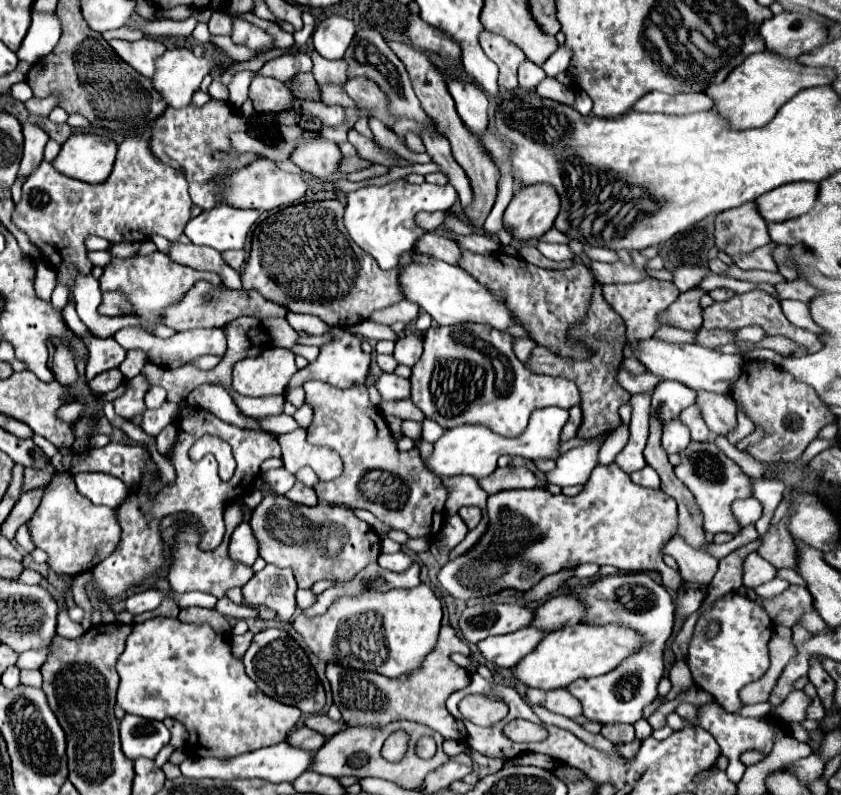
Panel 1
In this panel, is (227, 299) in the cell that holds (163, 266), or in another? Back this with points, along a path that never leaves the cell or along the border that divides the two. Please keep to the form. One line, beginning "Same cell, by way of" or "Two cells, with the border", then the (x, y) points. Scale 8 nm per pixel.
Two cells, with the border (163, 324), (161, 313), (170, 306), (177, 304), (179, 299), (184, 297), (196, 282), (205, 280), (213, 283), (215, 287), (221, 287), (221, 285)

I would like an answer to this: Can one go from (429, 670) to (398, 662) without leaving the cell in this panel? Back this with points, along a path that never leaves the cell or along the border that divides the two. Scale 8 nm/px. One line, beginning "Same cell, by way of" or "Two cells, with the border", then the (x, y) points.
Two cells, with the border (360, 670), (377, 672), (388, 678), (399, 678), (402, 674), (412, 673), (416, 668), (420, 667), (424, 658), (429, 653), (432, 653), (440, 632)

